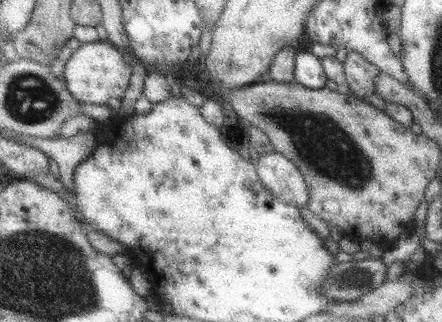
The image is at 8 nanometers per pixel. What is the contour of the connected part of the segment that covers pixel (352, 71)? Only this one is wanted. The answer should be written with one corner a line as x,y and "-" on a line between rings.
348,52
343,63
345,78
350,86
348,94
363,100
363,97
375,94
375,77
379,69
358,52

